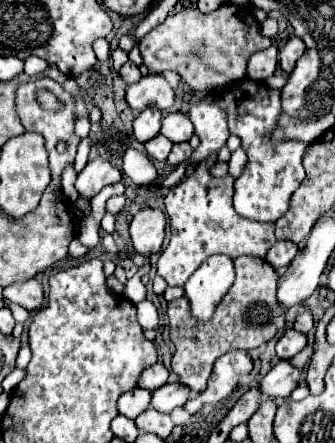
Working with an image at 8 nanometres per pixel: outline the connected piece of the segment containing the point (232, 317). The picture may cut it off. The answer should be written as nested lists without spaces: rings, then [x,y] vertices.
[[[241,256],[235,260],[237,278],[227,296],[217,306],[211,322],[193,322],[189,316],[189,302],[185,298],[173,300],[167,304],[169,316],[169,340],[175,346],[171,370],[177,374],[179,382],[189,386],[193,392],[203,392],[207,386],[207,378],[211,374],[213,362],[235,348],[255,350],[261,344],[269,342],[275,334],[279,334],[287,326],[285,310],[277,302],[277,272],[265,260],[255,256]]]

